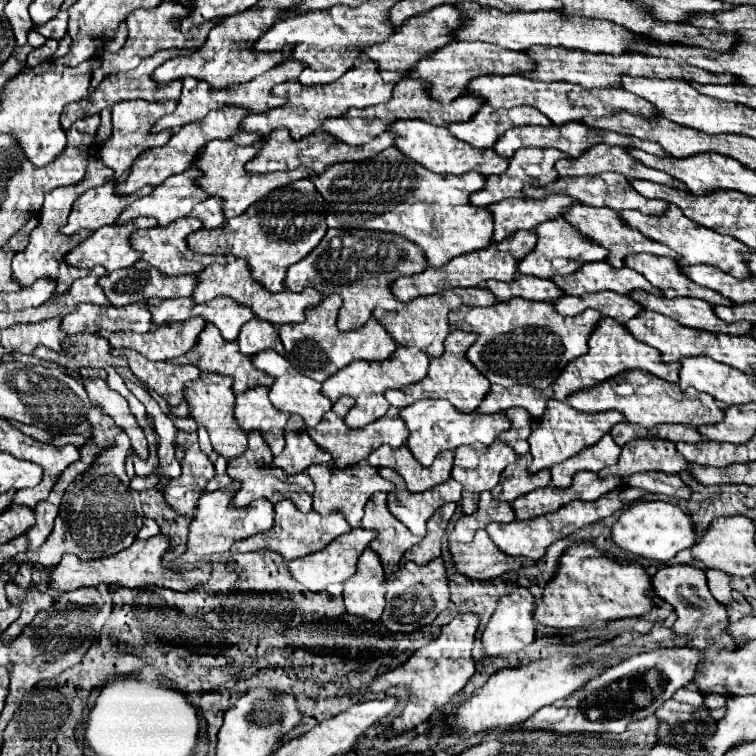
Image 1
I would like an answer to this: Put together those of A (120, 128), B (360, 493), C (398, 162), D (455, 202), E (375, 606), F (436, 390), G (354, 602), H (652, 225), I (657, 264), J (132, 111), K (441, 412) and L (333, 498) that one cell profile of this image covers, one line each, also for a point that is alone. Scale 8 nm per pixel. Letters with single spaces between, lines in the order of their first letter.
A J
B L
C D
E G
F
H
I
K

